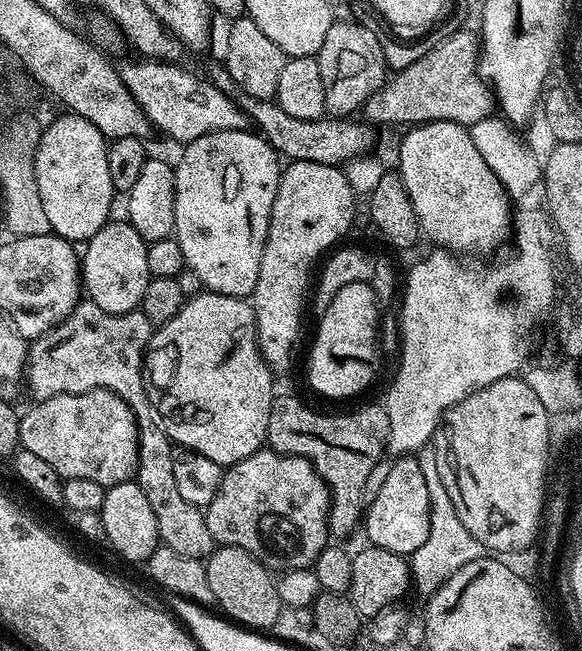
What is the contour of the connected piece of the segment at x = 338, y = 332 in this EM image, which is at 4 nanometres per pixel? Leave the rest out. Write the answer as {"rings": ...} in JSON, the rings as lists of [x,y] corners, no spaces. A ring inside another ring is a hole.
{"rings":[[[350,282],[350,286],[342,286],[342,290],[338,290],[338,294],[334,294],[334,298],[330,302],[330,306],[326,306],[326,310],[319,313],[320,325],[316,328],[316,341],[312,344],[312,353],[308,356],[308,384],[320,396],[329,396],[332,400],[344,400],[347,396],[356,396],[372,379],[376,376],[376,348],[378,350],[378,325],[381,323],[381,309],[376,303],[375,292],[369,282]]]}

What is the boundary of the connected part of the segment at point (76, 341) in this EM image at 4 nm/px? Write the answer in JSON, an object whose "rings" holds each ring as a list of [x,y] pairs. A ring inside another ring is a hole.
{"rings":[[[85,299],[77,303],[72,313],[53,326],[49,332],[43,332],[41,336],[31,341],[26,359],[26,384],[28,380],[28,388],[33,396],[31,399],[36,402],[54,398],[60,392],[89,392],[95,388],[105,388],[121,396],[136,415],[136,425],[140,430],[140,462],[134,480],[139,484],[142,494],[146,494],[146,502],[150,502],[150,510],[154,510],[154,522],[158,522],[161,545],[174,550],[174,554],[182,554],[182,558],[207,561],[217,547],[216,539],[210,534],[210,526],[206,526],[204,509],[186,502],[186,498],[182,498],[182,493],[174,483],[172,461],[174,445],[169,440],[159,415],[154,411],[153,397],[148,397],[144,357],[153,331],[154,325],[146,318],[143,310],[126,314],[110,314],[99,308],[92,300]]]}

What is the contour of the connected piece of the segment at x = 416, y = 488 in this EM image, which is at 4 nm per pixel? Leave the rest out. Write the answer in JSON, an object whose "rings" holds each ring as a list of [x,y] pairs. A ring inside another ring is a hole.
{"rings":[[[415,455],[402,456],[388,464],[386,482],[382,482],[363,513],[362,532],[363,528],[371,547],[390,550],[405,558],[426,542],[430,535],[430,493],[426,491],[422,466]]]}

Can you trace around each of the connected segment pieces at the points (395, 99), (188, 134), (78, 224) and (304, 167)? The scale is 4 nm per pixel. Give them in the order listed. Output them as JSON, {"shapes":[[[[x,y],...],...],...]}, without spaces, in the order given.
{"shapes":[[[[461,30],[450,38],[440,40],[434,50],[426,50],[422,58],[385,79],[384,85],[363,104],[363,119],[373,126],[415,126],[427,124],[429,120],[449,120],[471,126],[489,119],[494,112],[494,98],[479,76],[477,58],[478,36],[475,31]]],[[[137,61],[126,62],[123,65],[120,64],[118,71],[123,84],[155,129],[157,127],[172,139],[182,142],[181,144],[189,144],[208,133],[236,129],[245,131],[249,127],[250,121],[248,116],[237,106],[235,99],[225,94],[224,91],[218,90],[216,84],[213,84],[211,79],[205,77],[202,79],[198,75],[180,68],[181,65],[174,62]]],[[[75,114],[63,115],[40,133],[34,174],[38,178],[38,195],[42,198],[42,206],[46,210],[46,219],[50,222],[52,232],[64,240],[87,242],[94,234],[98,234],[98,230],[102,230],[104,224],[109,223],[113,215],[111,212],[114,189],[110,182],[110,169],[106,163],[109,141],[100,133],[98,126],[86,122],[86,118]]],[[[293,160],[281,171],[278,194],[274,198],[268,227],[268,237],[262,250],[258,282],[250,297],[250,303],[256,315],[256,336],[260,339],[260,352],[263,353],[264,360],[273,373],[280,374],[292,364],[292,347],[300,336],[300,319],[304,316],[304,295],[307,292],[309,295],[310,292],[308,275],[311,274],[312,267],[314,272],[318,261],[329,249],[341,243],[340,236],[347,234],[348,227],[352,224],[352,201],[354,201],[354,195],[350,182],[347,181],[345,173],[335,164]]]]}

